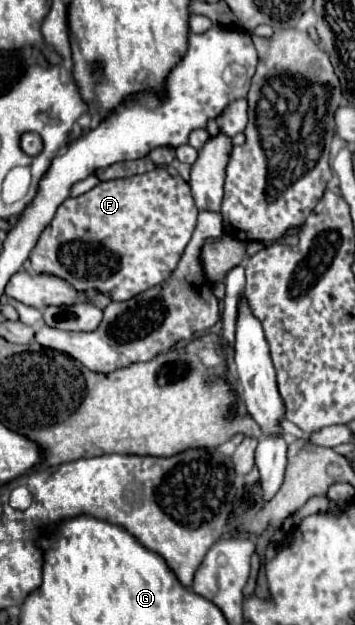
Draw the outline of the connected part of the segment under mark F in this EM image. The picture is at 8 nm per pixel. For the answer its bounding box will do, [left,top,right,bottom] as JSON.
[30,167,198,301]

